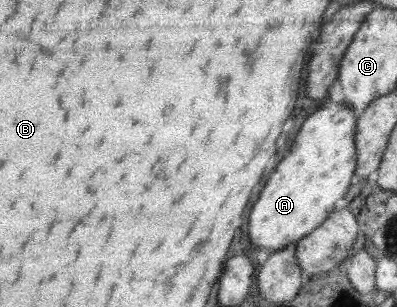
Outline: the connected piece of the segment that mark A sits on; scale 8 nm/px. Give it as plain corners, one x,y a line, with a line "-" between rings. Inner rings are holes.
324,99
322,105
302,122
289,147
288,155
278,161
272,173
268,173
268,181
264,181
264,189
260,191
258,199
254,201
248,213
248,229
250,229
248,239
252,247
265,249
270,254
302,239
334,211
336,199
340,199
351,185
351,177
355,173
354,135
356,135
355,123
358,114
349,109
348,104
344,102
332,103
329,99
326,100

